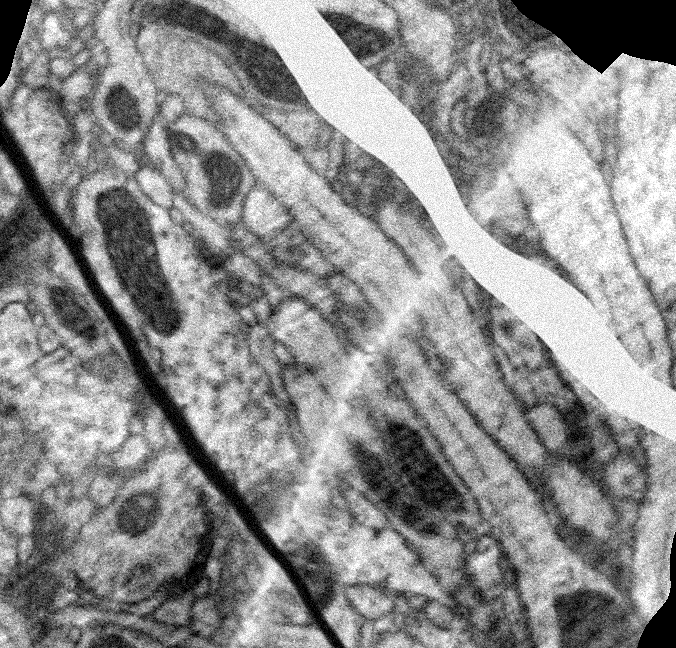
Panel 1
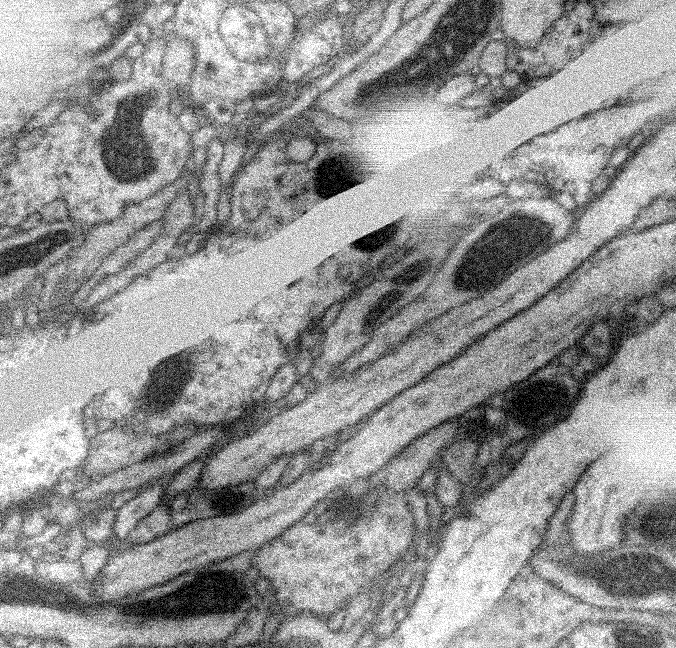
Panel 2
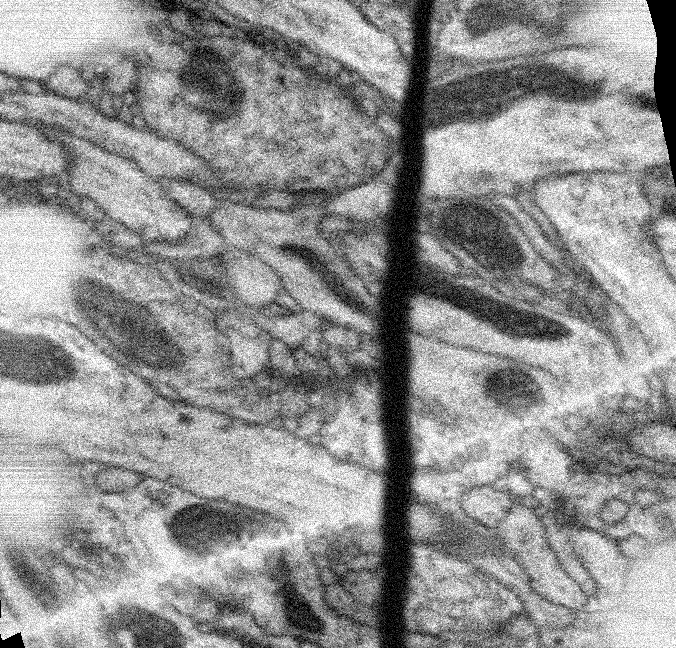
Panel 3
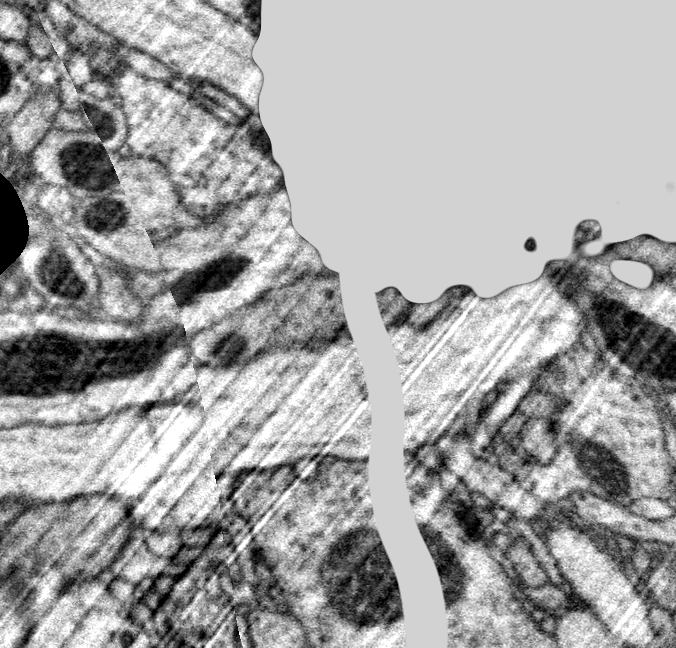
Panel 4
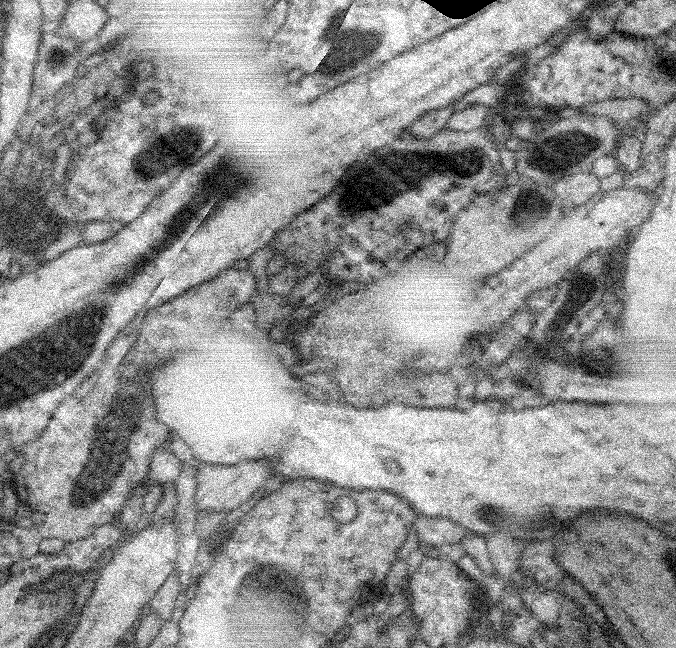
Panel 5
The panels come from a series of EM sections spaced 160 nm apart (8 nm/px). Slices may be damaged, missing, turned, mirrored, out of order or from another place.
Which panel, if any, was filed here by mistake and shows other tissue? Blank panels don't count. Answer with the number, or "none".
none

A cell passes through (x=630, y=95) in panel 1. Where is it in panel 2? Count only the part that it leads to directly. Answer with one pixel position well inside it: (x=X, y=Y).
(x=610, y=489)

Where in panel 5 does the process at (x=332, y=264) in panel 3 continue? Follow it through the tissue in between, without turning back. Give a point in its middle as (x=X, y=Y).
(x=220, y=488)

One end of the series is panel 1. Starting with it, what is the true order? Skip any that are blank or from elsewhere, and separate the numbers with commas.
1, 2, 3, 5, 4

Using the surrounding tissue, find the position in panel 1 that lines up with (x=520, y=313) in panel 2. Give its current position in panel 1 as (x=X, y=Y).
(x=473, y=422)

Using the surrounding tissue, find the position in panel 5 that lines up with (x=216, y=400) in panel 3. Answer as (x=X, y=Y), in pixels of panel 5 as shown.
(x=180, y=310)

